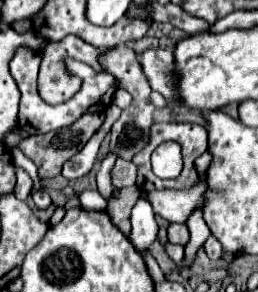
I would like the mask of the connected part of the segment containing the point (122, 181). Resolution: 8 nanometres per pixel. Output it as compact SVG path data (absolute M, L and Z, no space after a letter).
M118 159L116 165L114 165L114 169L112 169L112 185L116 189L134 185L136 183L136 171L138 171L138 167L132 161Z

